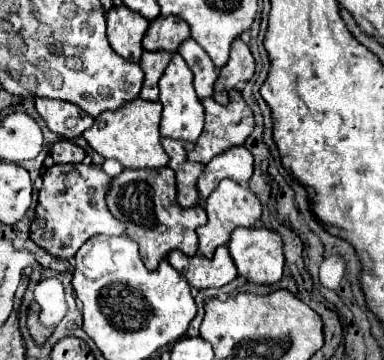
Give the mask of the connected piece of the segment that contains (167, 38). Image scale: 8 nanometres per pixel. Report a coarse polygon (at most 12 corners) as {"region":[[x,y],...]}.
{"region":[[157,16],[149,22],[143,48],[177,52],[191,36],[185,20]]}

